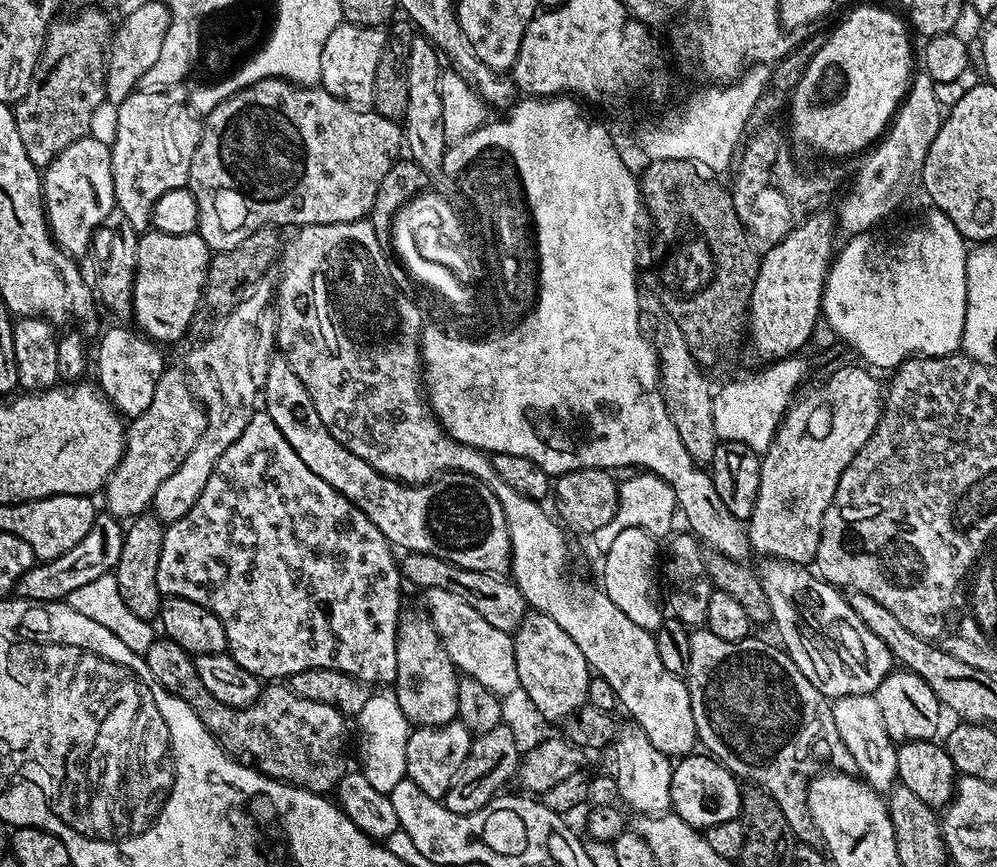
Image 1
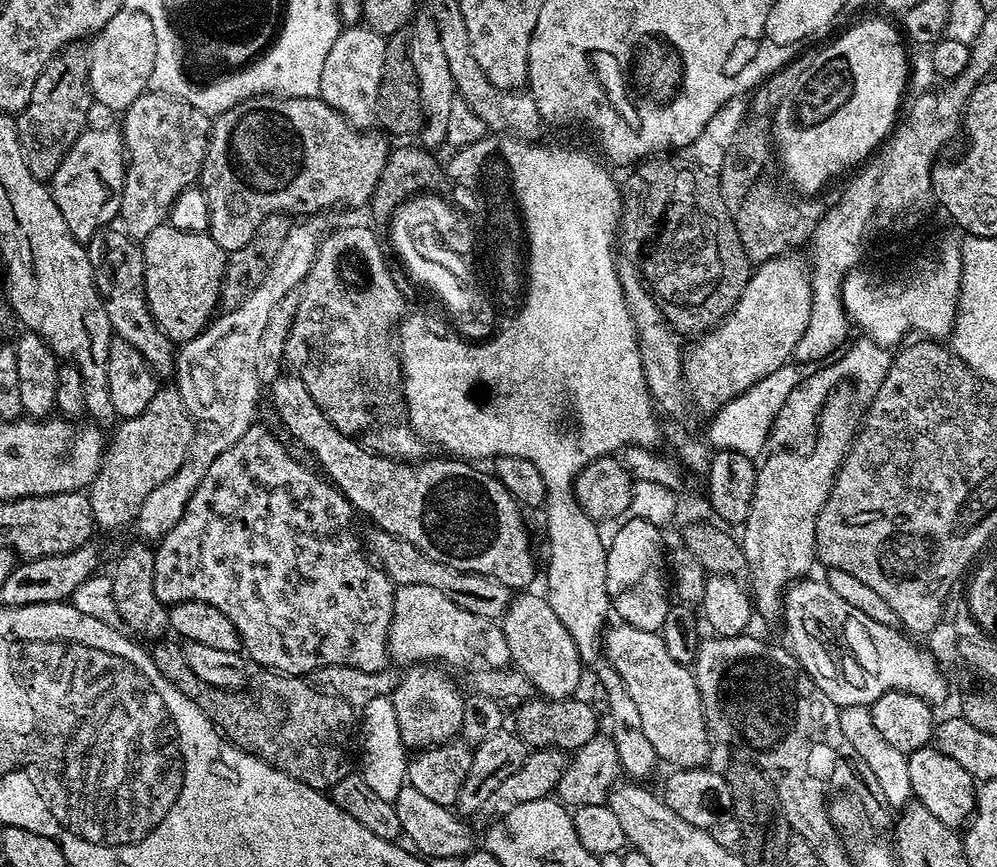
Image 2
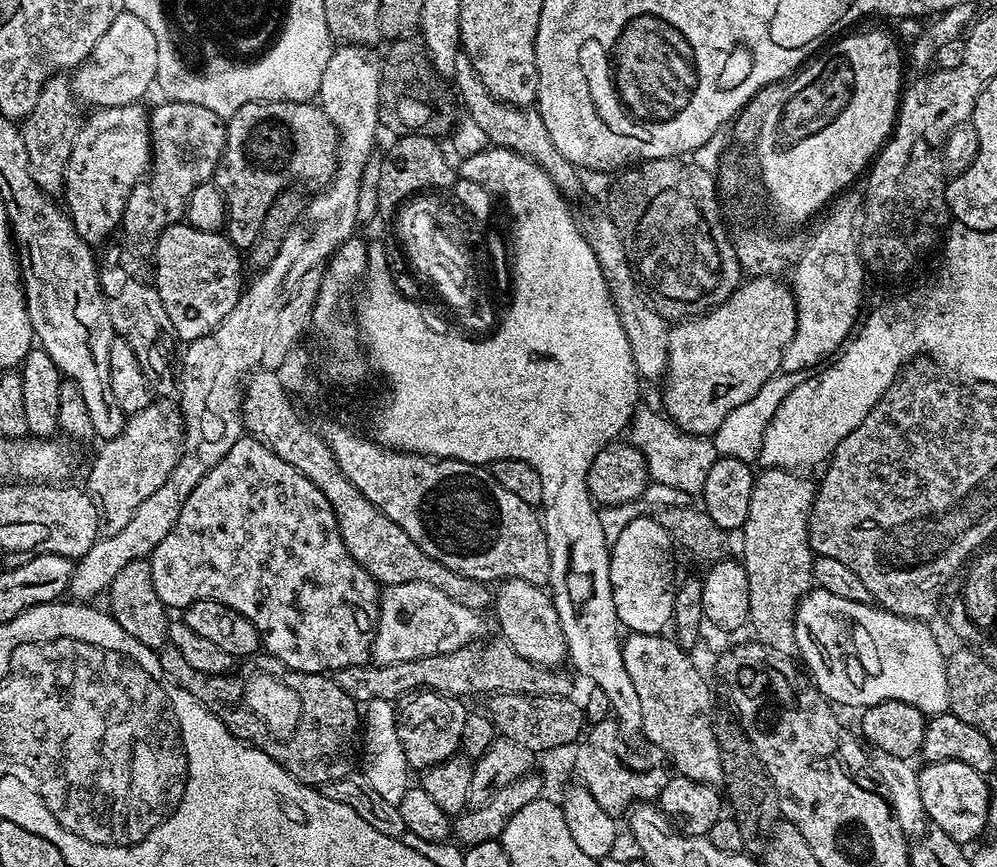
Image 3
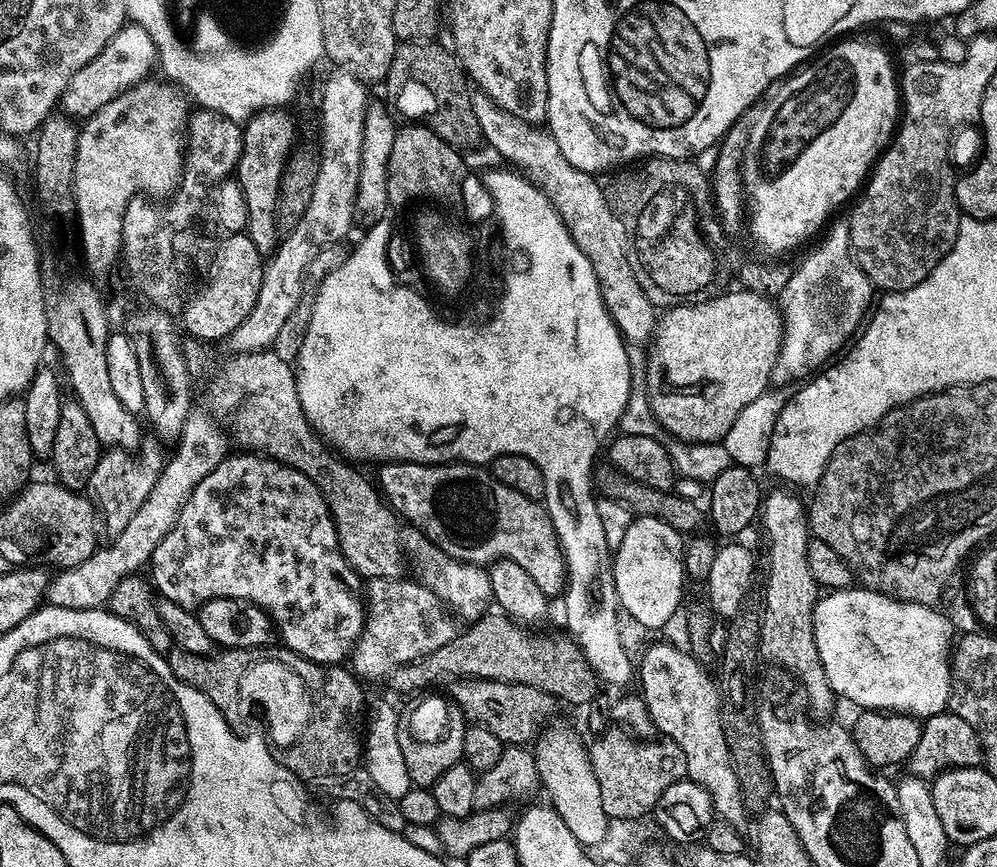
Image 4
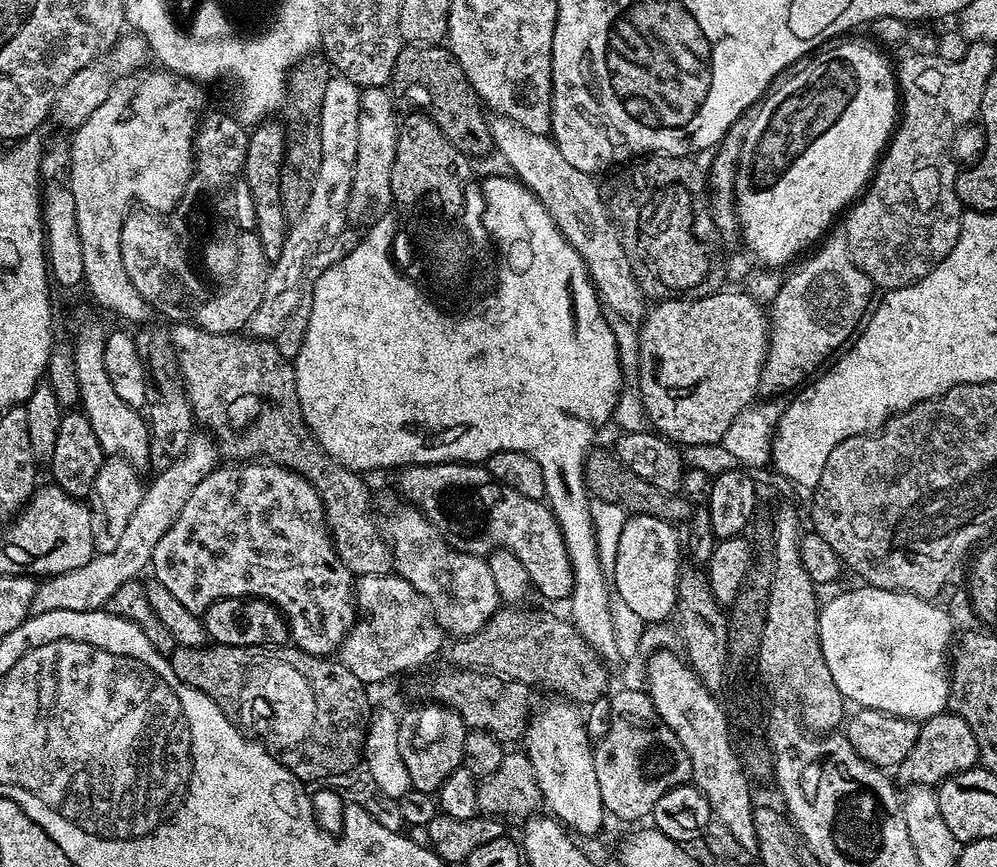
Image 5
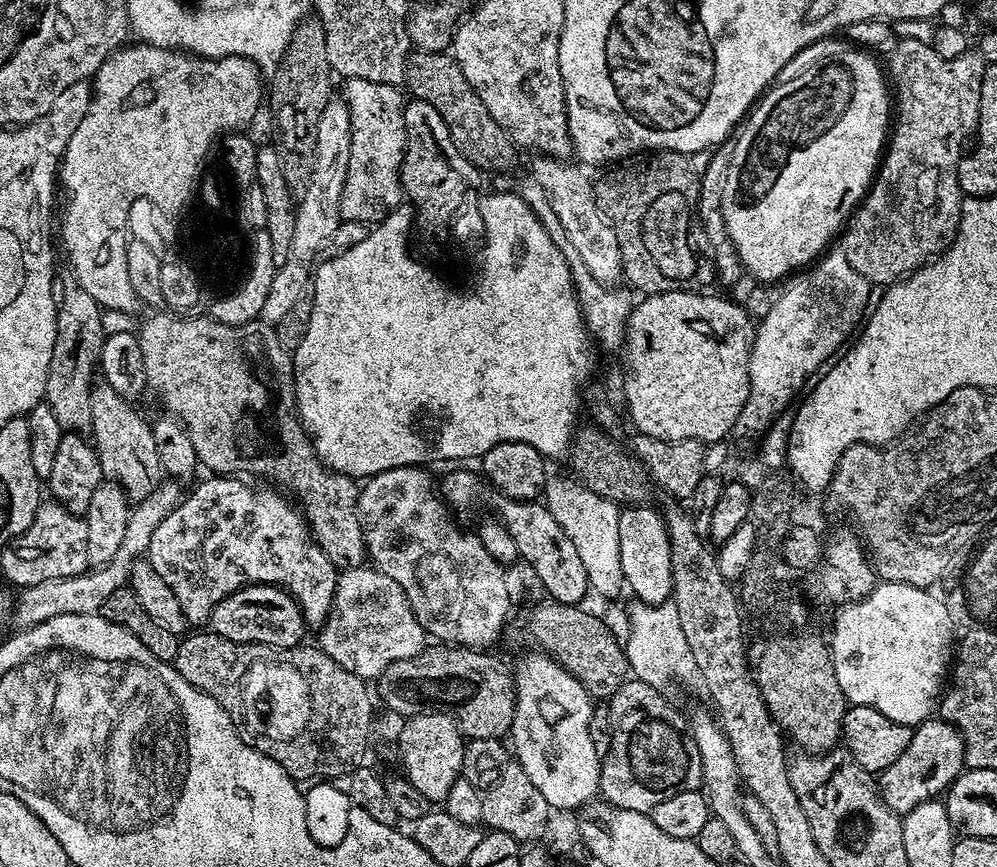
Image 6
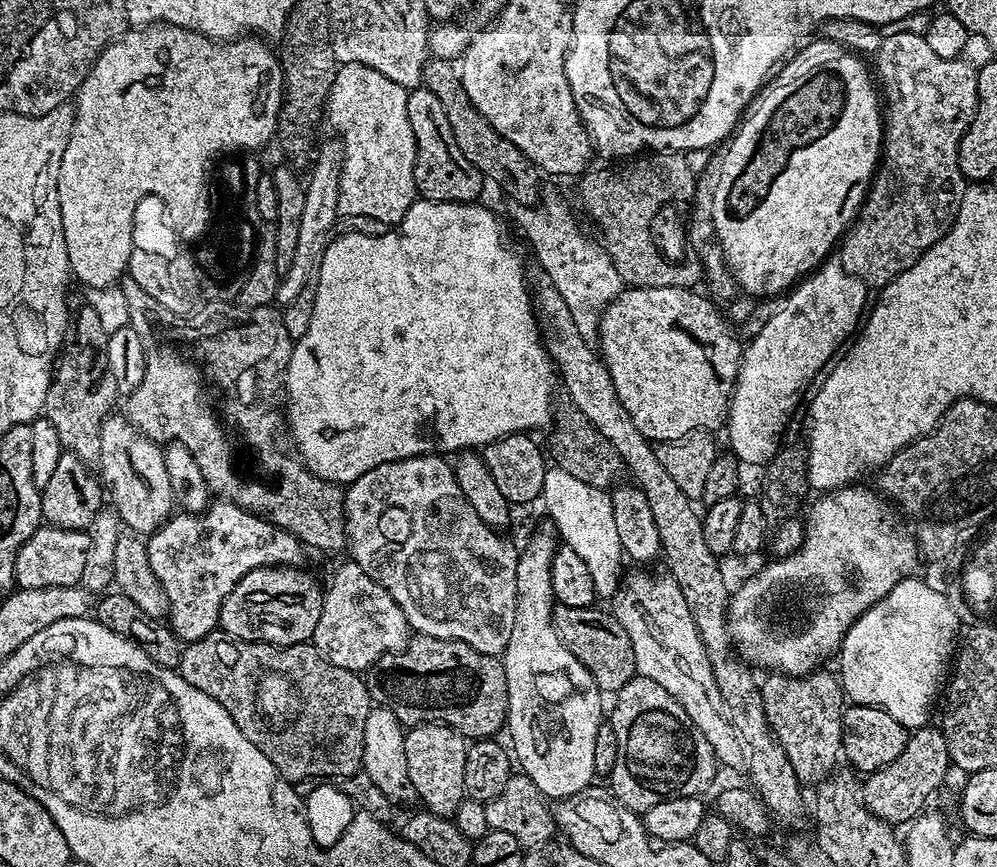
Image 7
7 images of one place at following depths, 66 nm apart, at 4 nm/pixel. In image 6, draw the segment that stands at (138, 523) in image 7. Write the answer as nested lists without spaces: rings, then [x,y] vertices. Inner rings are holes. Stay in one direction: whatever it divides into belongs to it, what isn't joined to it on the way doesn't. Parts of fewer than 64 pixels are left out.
[[[100,382],[92,390],[92,426],[91,439],[102,470],[124,489],[129,501],[139,502],[150,498],[154,490],[165,483],[166,473],[159,462],[158,449],[155,445],[153,425],[143,420],[135,412],[133,405],[124,400],[109,384]]]

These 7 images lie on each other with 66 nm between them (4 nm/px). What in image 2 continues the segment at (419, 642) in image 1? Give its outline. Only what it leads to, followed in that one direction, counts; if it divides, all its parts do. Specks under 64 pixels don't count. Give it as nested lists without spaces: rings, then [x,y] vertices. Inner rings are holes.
[[[417,662],[407,669],[408,673],[405,671],[401,675],[398,686],[392,692],[390,699],[398,720],[398,731],[408,750],[437,748],[460,736],[464,696],[443,670],[432,662]]]

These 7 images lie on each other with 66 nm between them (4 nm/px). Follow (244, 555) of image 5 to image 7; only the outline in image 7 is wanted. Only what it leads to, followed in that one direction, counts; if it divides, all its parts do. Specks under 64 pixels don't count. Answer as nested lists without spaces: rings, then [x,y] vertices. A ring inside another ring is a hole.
[[[223,498],[209,503],[202,514],[181,511],[173,515],[146,543],[150,567],[166,590],[167,623],[182,642],[201,640],[217,631],[222,602],[250,570],[305,563],[305,545],[294,533]]]

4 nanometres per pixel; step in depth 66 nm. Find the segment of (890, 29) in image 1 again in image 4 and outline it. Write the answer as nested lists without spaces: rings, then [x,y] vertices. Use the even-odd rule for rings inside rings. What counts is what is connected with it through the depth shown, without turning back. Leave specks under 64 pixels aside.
[[[844,38],[833,43],[827,50],[821,51],[811,62],[805,63],[799,70],[793,71],[781,83],[781,96],[777,97],[776,104],[764,113],[764,118],[760,120],[755,135],[750,138],[751,147],[747,160],[747,176],[751,191],[750,196],[755,199],[755,213],[750,217],[752,236],[762,247],[769,248],[772,252],[788,252],[791,248],[806,243],[816,231],[819,233],[829,223],[828,215],[839,204],[846,203],[848,199],[851,201],[861,191],[866,177],[871,173],[878,157],[883,153],[894,135],[894,129],[898,124],[898,72],[892,69],[891,58],[878,45],[867,44],[864,40],[852,39],[856,38]]]

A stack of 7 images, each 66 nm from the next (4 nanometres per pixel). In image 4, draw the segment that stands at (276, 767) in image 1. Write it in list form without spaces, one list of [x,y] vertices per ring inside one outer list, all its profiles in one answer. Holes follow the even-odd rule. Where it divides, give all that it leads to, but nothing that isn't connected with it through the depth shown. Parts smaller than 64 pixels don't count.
[[[174,646],[166,653],[166,659],[168,662],[168,669],[174,674],[174,678],[178,678],[186,686],[190,686],[194,690],[206,694],[206,698],[210,698],[210,702],[214,702],[214,706],[218,706],[218,710],[226,718],[228,724],[241,726],[240,724],[247,722],[249,716],[249,718],[252,719],[253,726],[256,727],[253,729],[255,729],[257,733],[262,734],[264,739],[268,741],[270,754],[274,754],[276,761],[282,766],[286,766],[286,770],[293,772],[300,780],[310,782],[314,778],[326,778],[330,774],[350,774],[355,768],[361,767],[362,717],[366,712],[364,692],[360,689],[361,681],[357,679],[347,667],[344,669],[344,666],[340,664],[316,664],[313,660],[302,658],[283,646],[277,646],[277,648],[272,647],[273,646],[265,646],[262,648],[230,648],[210,656],[199,656],[198,654],[190,654],[190,650],[182,650]]]

